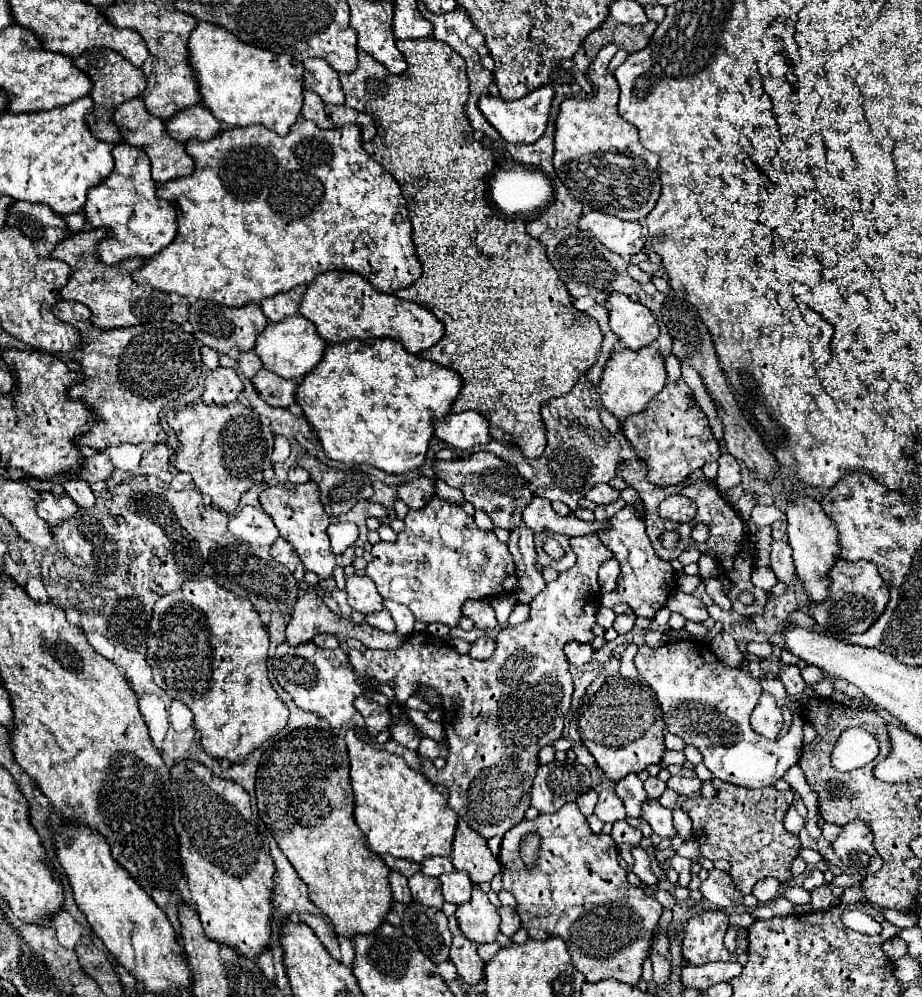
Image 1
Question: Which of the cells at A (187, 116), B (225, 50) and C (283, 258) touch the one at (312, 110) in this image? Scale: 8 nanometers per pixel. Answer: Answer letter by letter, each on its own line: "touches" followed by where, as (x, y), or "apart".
A: apart
B: touches (302, 105)
C: touches (318, 125)

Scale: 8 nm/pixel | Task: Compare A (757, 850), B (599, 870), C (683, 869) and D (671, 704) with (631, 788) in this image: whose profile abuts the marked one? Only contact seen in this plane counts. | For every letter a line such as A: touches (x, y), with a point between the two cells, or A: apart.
A: apart
B: apart
C: apart
D: apart

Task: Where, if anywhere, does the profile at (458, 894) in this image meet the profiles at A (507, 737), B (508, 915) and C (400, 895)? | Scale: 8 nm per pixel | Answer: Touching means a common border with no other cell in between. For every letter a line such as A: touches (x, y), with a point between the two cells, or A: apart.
A: apart
B: apart
C: apart

